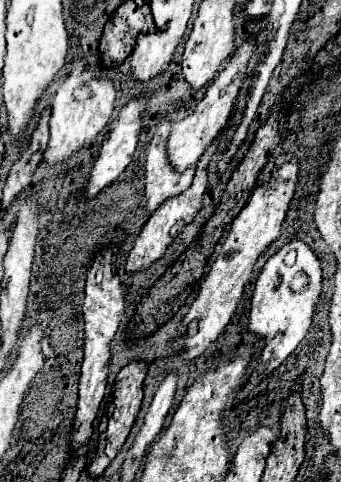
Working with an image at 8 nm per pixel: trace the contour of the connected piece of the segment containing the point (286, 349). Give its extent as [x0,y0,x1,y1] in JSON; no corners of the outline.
[235,239,321,403]

